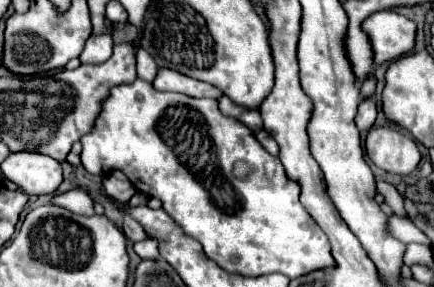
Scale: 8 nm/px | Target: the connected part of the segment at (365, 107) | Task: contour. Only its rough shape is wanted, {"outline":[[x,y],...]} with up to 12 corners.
{"outline":[[375,99],[359,105],[357,127],[367,133],[377,117]]}

